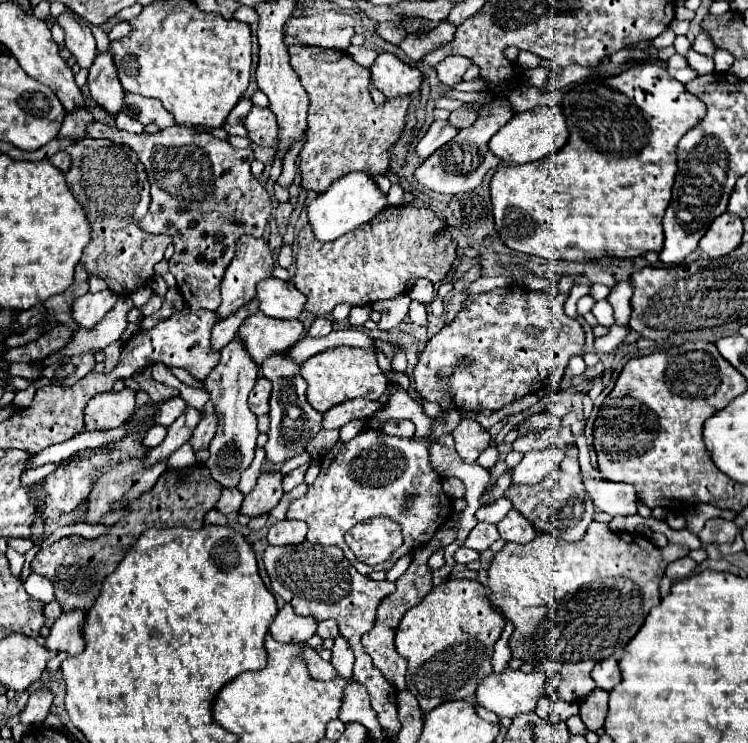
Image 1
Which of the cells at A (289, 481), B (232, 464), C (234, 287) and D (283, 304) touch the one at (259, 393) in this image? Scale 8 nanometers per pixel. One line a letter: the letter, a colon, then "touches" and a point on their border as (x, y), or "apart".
A: apart
B: touches (248, 398)
C: apart
D: apart

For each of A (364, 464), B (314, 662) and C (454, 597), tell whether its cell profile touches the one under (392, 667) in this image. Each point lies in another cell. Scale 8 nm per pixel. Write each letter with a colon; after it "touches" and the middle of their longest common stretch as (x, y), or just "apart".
A: touches (431, 537)
B: apart
C: touches (396, 632)

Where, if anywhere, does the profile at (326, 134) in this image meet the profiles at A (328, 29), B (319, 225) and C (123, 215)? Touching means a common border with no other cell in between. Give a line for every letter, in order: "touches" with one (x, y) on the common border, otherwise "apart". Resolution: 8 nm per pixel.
A: touches (326, 47)
B: touches (344, 174)
C: apart

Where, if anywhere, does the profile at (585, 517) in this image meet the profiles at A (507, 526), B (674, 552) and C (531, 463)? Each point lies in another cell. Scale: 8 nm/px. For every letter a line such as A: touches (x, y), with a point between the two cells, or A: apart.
A: touches (527, 518)
B: touches (563, 537)
C: touches (537, 483)

